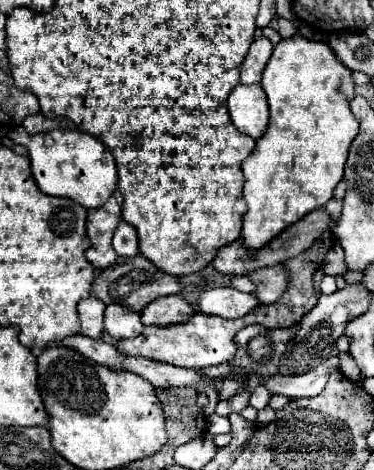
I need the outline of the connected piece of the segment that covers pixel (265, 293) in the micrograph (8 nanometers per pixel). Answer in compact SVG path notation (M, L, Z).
M281 265L251 271L247 277L255 283L253 295L263 305L277 301L277 297L281 297L281 293L285 291L285 271L281 269Z

